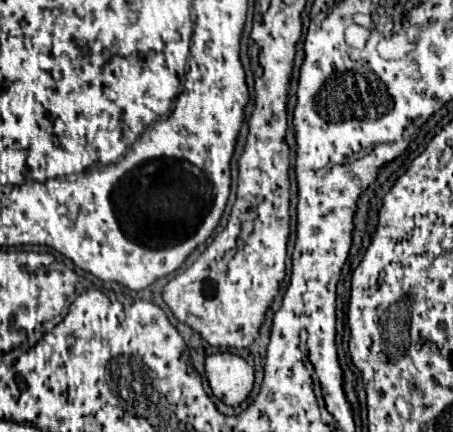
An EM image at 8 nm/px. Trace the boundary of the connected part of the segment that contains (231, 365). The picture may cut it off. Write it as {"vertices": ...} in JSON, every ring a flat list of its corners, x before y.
{"vertices":[[218,352,206,358,206,378,214,396,232,408,238,408,254,386,254,370,244,358,230,352]]}

